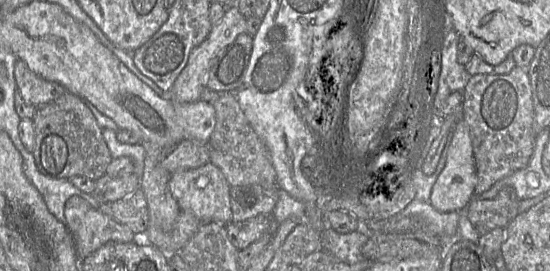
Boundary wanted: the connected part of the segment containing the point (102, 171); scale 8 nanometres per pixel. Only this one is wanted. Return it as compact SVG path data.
M66 91L56 100L36 109L34 159L38 170L51 178L68 179L85 176L93 181L106 174L112 161L97 120L84 100Z

